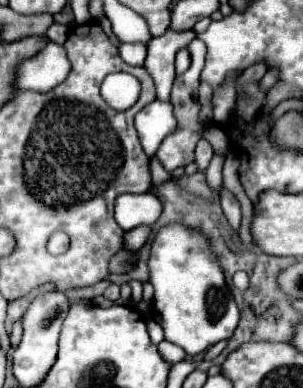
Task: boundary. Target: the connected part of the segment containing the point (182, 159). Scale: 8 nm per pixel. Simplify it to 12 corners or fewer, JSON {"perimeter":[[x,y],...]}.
{"perimeter":[[188,46],[192,64],[176,76],[170,102],[178,128],[156,158],[172,174],[194,162],[202,138],[198,84],[206,46]]}

